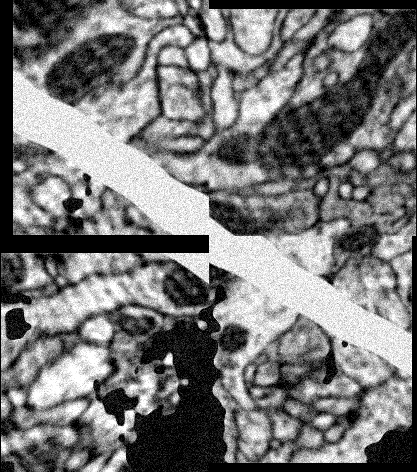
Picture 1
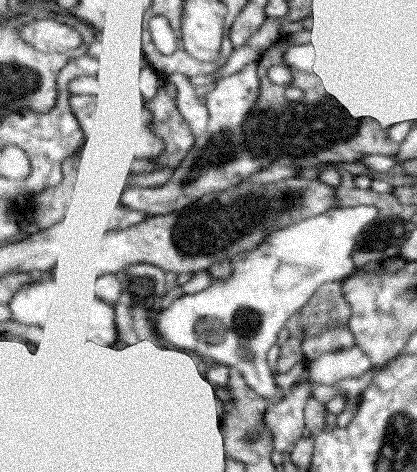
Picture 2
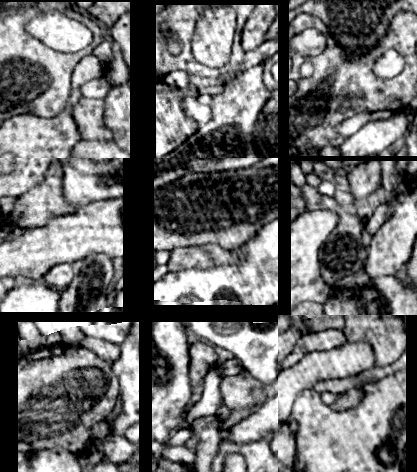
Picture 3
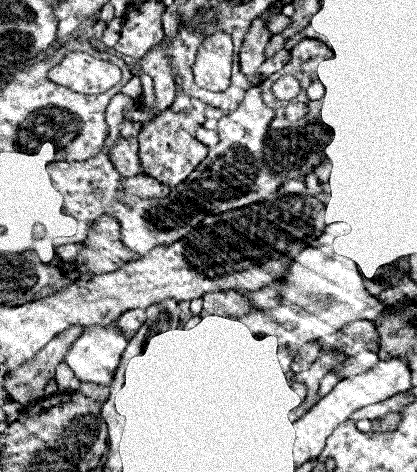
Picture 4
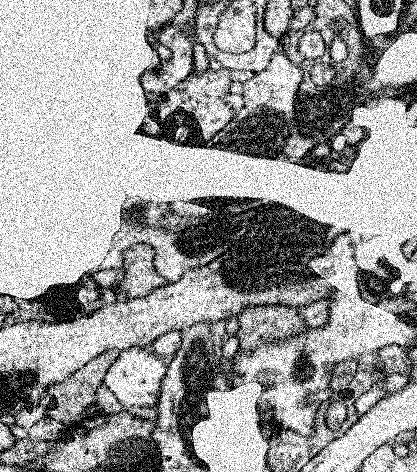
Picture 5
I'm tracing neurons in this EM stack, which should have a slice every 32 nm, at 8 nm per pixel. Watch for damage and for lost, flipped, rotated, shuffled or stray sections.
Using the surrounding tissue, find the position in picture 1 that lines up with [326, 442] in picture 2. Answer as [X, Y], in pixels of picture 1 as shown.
[307, 456]

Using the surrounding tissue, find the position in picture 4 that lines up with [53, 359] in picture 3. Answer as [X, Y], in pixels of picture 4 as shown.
[51, 410]

